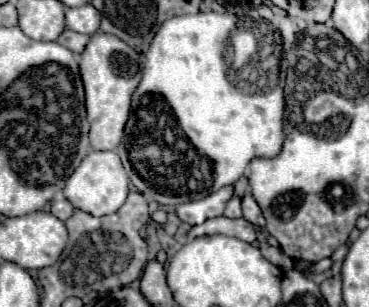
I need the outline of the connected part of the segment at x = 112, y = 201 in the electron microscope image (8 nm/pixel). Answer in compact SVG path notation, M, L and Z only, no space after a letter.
M90 152L66 180L64 196L74 204L74 208L80 208L92 216L106 216L114 214L124 204L128 196L128 184L130 178L116 152Z

